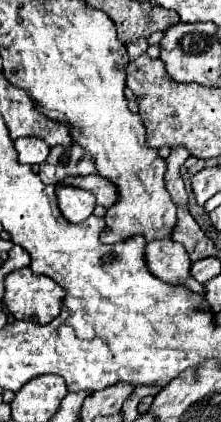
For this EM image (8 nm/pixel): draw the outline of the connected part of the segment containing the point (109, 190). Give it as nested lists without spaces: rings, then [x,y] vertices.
[[[91,174],[91,176],[71,176],[71,178],[65,178],[59,184],[63,184],[63,186],[75,186],[75,188],[83,188],[83,190],[93,192],[95,198],[97,198],[97,204],[101,204],[105,208],[113,206],[115,200],[117,200],[115,186],[107,178],[103,178],[99,174]]]

